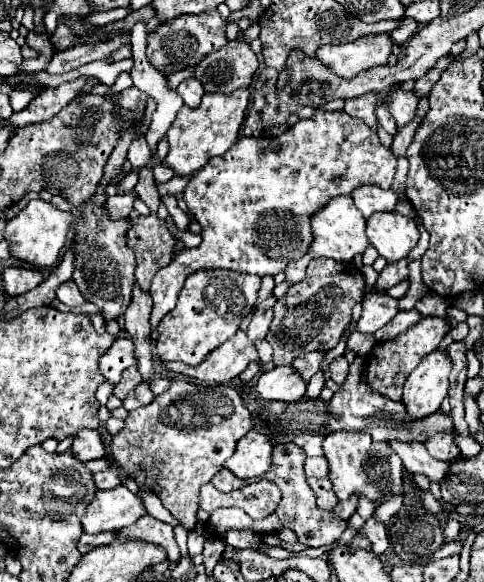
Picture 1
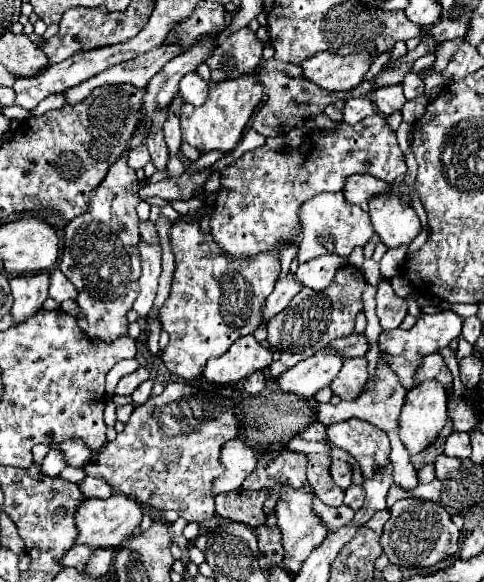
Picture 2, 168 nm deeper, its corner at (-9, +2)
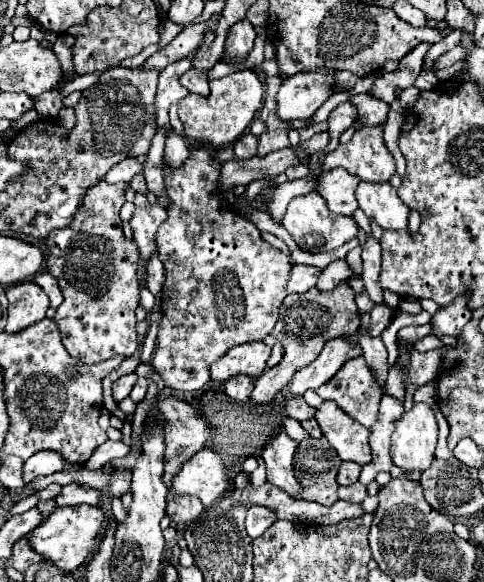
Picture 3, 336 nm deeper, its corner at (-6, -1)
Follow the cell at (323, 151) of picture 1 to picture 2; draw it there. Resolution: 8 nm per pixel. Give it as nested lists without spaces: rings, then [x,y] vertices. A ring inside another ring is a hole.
[[[381,114],[367,116],[367,118],[363,118],[363,120],[361,120],[359,124],[355,124],[355,126],[339,124],[339,130],[337,130],[337,132],[315,132],[315,134],[307,136],[307,138],[303,140],[303,144],[301,144],[297,150],[293,150],[291,154],[285,154],[283,150],[281,150],[281,152],[273,152],[273,150],[269,150],[267,146],[261,146],[261,148],[255,148],[255,150],[251,150],[251,152],[245,152],[233,166],[229,166],[229,168],[225,168],[225,170],[221,172],[221,186],[223,186],[223,188],[219,190],[217,200],[215,200],[215,206],[211,208],[211,224],[215,224],[213,236],[215,236],[215,240],[225,248],[225,252],[227,252],[229,256],[233,256],[233,258],[249,258],[249,256],[255,256],[257,252],[265,252],[265,250],[269,250],[269,248],[285,248],[285,246],[287,246],[289,242],[293,242],[293,240],[299,236],[299,232],[301,232],[301,228],[299,228],[299,224],[297,224],[297,208],[301,208],[301,204],[303,204],[305,200],[309,200],[309,198],[313,198],[313,196],[317,196],[317,194],[321,194],[321,192],[325,192],[325,190],[343,188],[345,176],[351,176],[351,174],[357,174],[357,172],[361,172],[361,174],[371,174],[371,176],[375,176],[375,178],[379,178],[379,180],[383,180],[383,182],[387,182],[387,184],[393,184],[401,174],[407,172],[403,152],[399,150],[397,140],[395,140],[395,132],[389,128],[387,118],[381,116]]]

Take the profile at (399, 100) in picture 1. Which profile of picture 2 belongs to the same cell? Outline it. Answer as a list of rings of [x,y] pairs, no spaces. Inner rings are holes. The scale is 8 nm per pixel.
[[[387,86],[387,88],[379,88],[379,90],[373,90],[369,94],[371,102],[375,104],[375,108],[383,114],[383,116],[389,116],[393,112],[399,112],[403,108],[403,104],[407,102],[405,96],[403,96],[403,90],[401,86]]]

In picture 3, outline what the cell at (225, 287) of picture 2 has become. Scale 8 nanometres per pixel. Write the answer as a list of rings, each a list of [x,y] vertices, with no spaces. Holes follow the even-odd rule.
[[[190,144],[189,149],[189,157],[180,168],[171,170],[163,167],[170,207],[168,219],[156,231],[158,257],[164,263],[166,281],[160,303],[162,319],[158,325],[158,345],[152,367],[158,371],[164,385],[176,391],[196,391],[204,387],[210,381],[210,365],[226,355],[230,347],[260,341],[274,329],[278,307],[286,297],[286,279],[292,269],[288,257],[280,249],[266,243],[254,223],[246,221],[228,203],[220,201],[216,193],[220,163],[212,159],[216,153],[212,146]]]

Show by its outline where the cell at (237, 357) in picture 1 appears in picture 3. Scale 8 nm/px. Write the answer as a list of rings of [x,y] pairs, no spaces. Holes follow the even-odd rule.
[[[262,341],[258,343],[242,343],[242,347],[232,347],[214,367],[210,367],[212,381],[228,381],[236,375],[258,377],[266,369],[266,361],[270,357],[270,347]]]

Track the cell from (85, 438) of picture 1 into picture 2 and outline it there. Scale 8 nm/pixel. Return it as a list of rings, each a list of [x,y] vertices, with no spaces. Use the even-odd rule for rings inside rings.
[[[65,440],[61,444],[49,444],[49,448],[57,448],[59,452],[63,452],[63,458],[69,466],[85,466],[93,456],[93,452],[89,452],[89,448],[81,444],[81,440]]]

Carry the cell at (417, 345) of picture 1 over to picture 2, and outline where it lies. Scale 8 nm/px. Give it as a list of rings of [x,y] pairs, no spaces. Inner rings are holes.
[[[445,310],[445,312],[435,312],[435,314],[421,314],[421,318],[417,320],[417,324],[411,330],[383,330],[379,336],[379,350],[387,356],[389,366],[393,366],[393,372],[397,372],[403,388],[413,388],[413,374],[415,368],[419,364],[419,360],[427,354],[439,352],[441,348],[449,346],[451,340],[459,338],[461,334],[461,326],[463,326],[463,318],[459,314],[455,314],[453,310]]]

